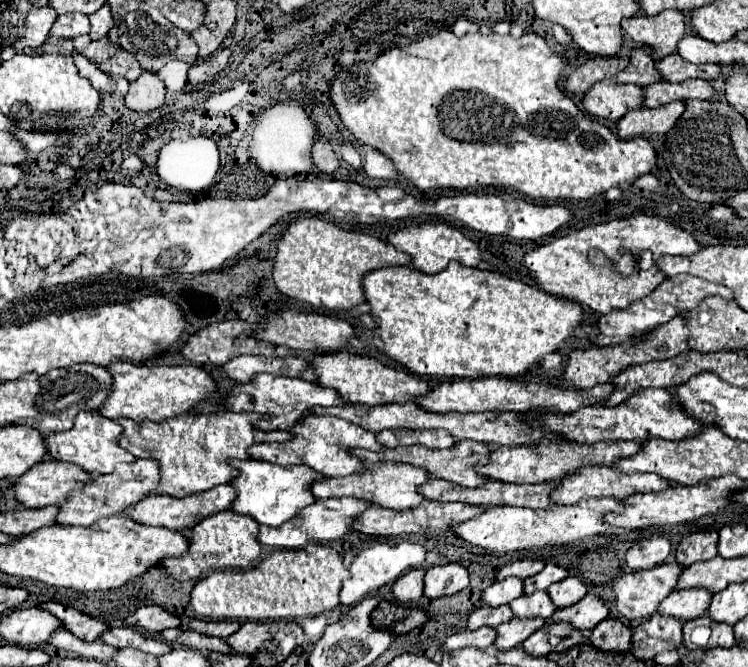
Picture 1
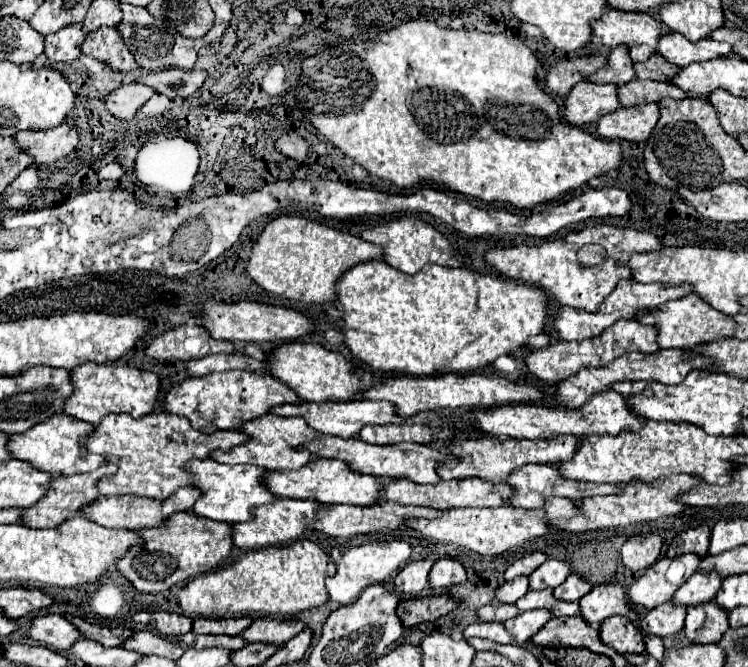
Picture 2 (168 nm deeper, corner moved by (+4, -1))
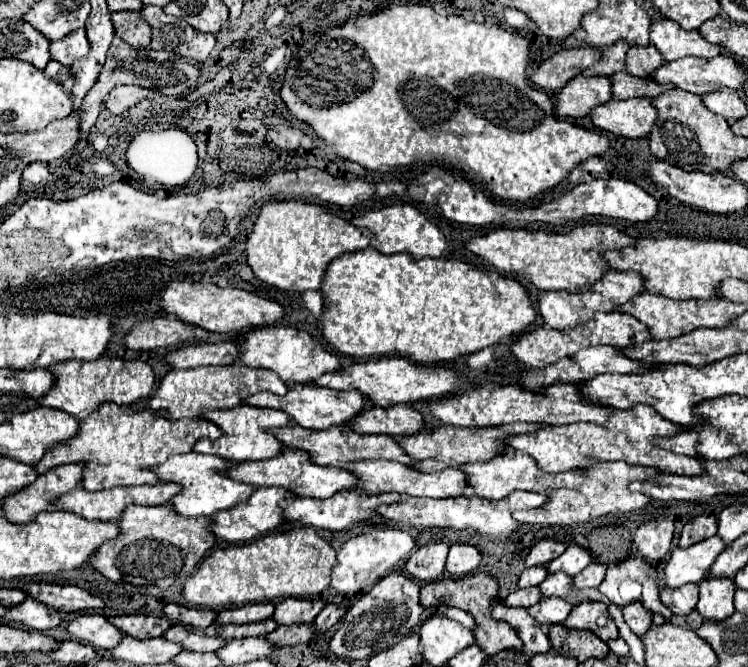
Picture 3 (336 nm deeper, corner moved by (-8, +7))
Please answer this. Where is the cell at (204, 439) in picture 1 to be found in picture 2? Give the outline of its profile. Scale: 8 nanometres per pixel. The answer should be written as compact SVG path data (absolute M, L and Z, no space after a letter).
M152 412L142 418L132 418L128 414L104 416L104 420L86 438L86 450L100 454L106 462L116 464L116 474L104 476L100 480L102 496L146 496L154 500L166 500L182 486L190 486L190 476L184 472L184 464L192 458L206 458L212 450L230 450L244 444L248 438L238 430L216 430L212 434L198 432L190 422L176 414Z

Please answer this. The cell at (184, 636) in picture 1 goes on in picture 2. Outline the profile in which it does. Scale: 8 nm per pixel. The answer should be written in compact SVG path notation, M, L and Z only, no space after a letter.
M196 636L196 648L226 648L226 650L240 650L246 642L242 636Z

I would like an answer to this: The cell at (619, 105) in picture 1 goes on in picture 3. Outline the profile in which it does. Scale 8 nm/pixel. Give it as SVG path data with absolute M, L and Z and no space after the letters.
M580 74L572 78L556 98L558 116L584 118L592 112L592 108L612 100L612 82L606 76L588 78Z

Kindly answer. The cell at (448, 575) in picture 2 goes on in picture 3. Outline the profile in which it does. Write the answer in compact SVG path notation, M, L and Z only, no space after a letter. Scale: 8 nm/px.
M454 544L450 546L448 560L446 560L446 570L460 578L466 574L472 574L480 564L480 552L474 546L468 544Z

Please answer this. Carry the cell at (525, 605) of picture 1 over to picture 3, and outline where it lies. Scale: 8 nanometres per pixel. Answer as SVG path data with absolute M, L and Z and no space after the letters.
M556 572L556 574L548 574L546 580L538 586L542 596L558 596L566 602L570 602L572 606L578 606L582 602L602 602L604 596L600 596L598 588L588 588L588 590L578 590L572 584L572 578L564 572Z

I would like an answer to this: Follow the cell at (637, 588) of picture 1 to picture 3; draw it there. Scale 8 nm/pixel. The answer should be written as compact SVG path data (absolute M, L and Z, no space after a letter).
M718 536L702 540L690 548L676 548L664 568L664 586L676 590L688 582L700 582L724 548L726 544Z

